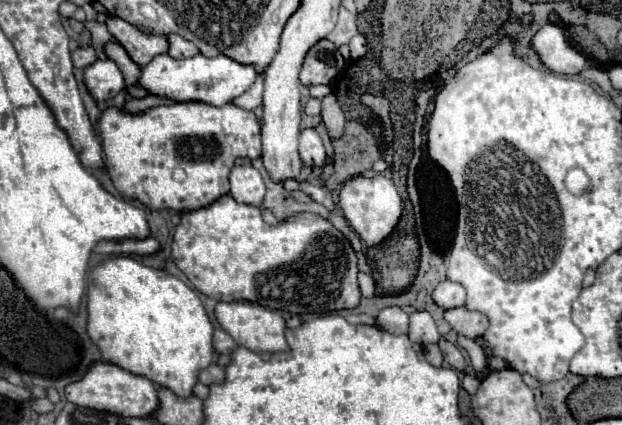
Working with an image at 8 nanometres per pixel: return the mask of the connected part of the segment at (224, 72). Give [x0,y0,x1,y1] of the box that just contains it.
[140,54,260,106]

